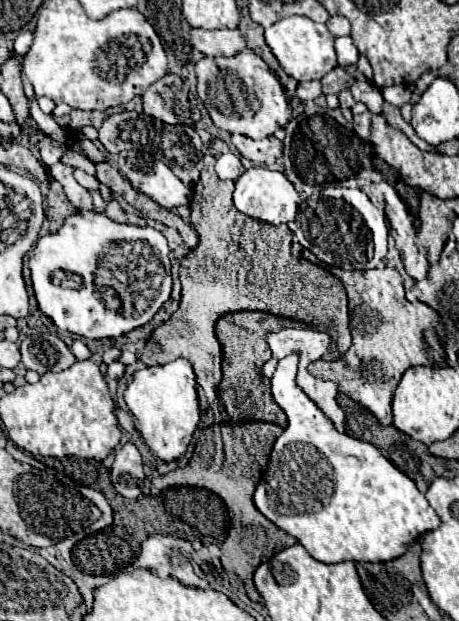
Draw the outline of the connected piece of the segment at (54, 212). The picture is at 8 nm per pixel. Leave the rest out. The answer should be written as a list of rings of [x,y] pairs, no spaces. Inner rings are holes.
[[[56,180],[51,182],[49,187],[49,195],[47,195],[47,219],[51,223],[51,233],[57,233],[59,227],[63,225],[63,221],[75,213],[75,207],[71,205],[71,201],[67,199],[67,195],[63,193],[61,183]]]

